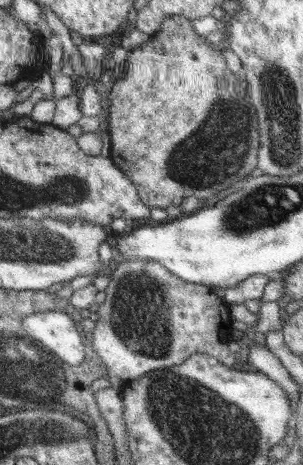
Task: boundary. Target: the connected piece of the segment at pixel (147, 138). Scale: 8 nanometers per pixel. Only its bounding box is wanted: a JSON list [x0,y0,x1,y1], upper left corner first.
[109,17,259,209]

